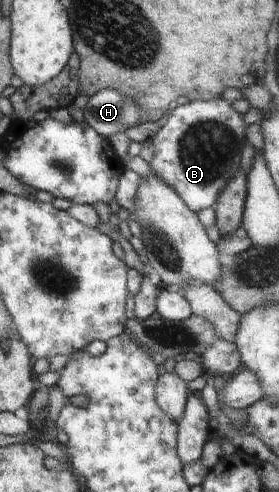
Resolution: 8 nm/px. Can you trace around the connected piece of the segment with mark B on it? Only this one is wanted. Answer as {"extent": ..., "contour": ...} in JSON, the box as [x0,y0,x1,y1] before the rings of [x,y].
{"extent":[149,98,247,213],"contour":[[[223,98],[205,101],[196,99],[185,105],[178,104],[166,124],[151,137],[154,152],[149,160],[150,172],[164,184],[174,188],[174,192],[192,212],[198,213],[204,208],[214,206],[222,188],[232,180],[238,168],[241,168],[240,156],[242,148],[247,144],[246,128],[243,114],[236,112],[232,103]]]}

